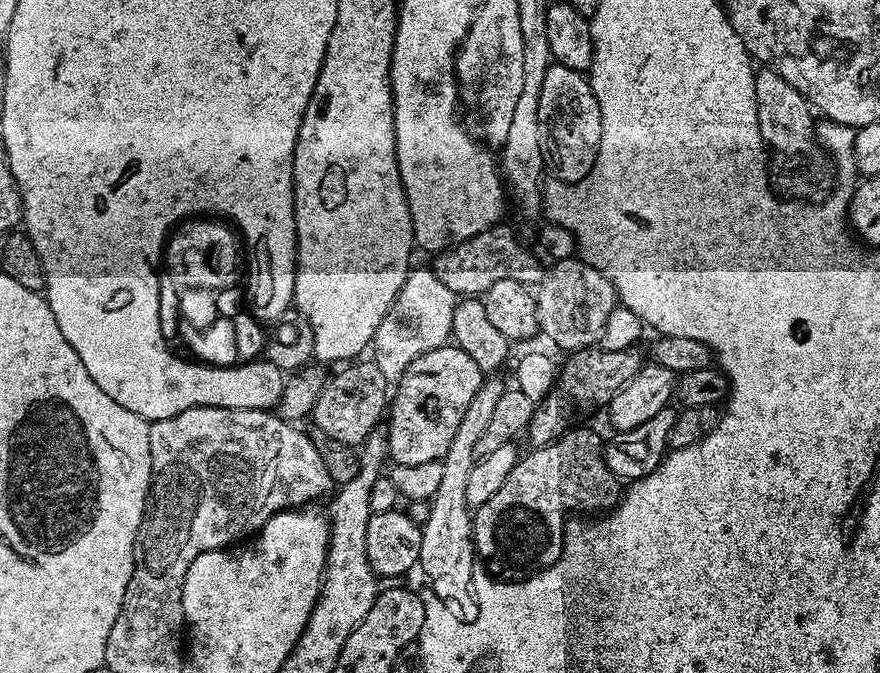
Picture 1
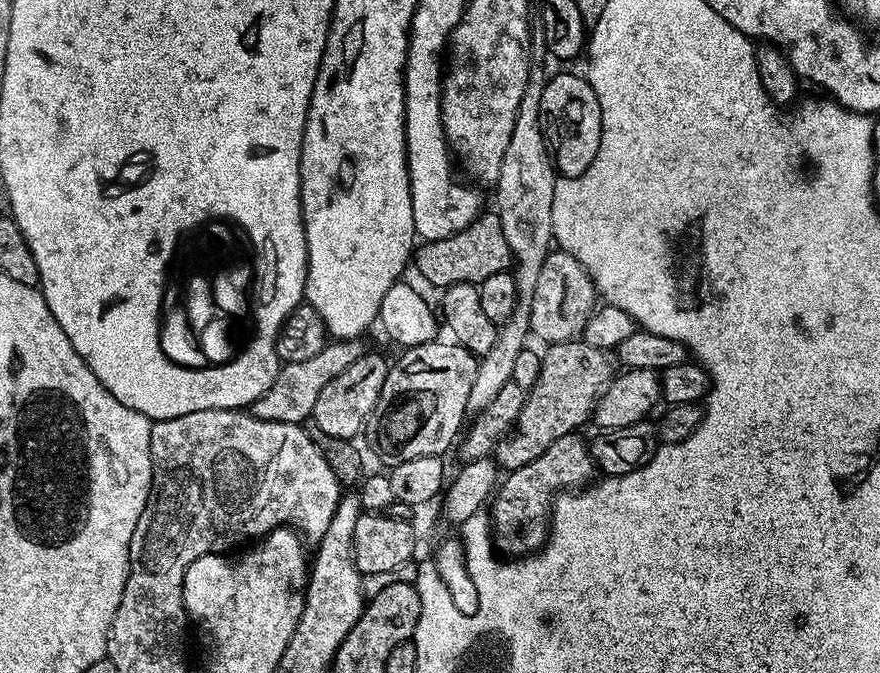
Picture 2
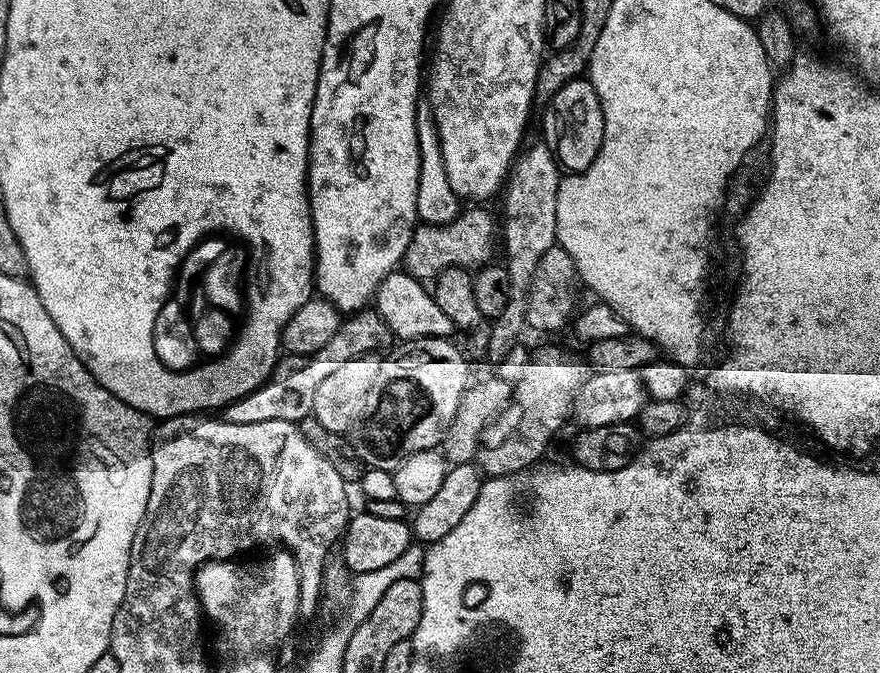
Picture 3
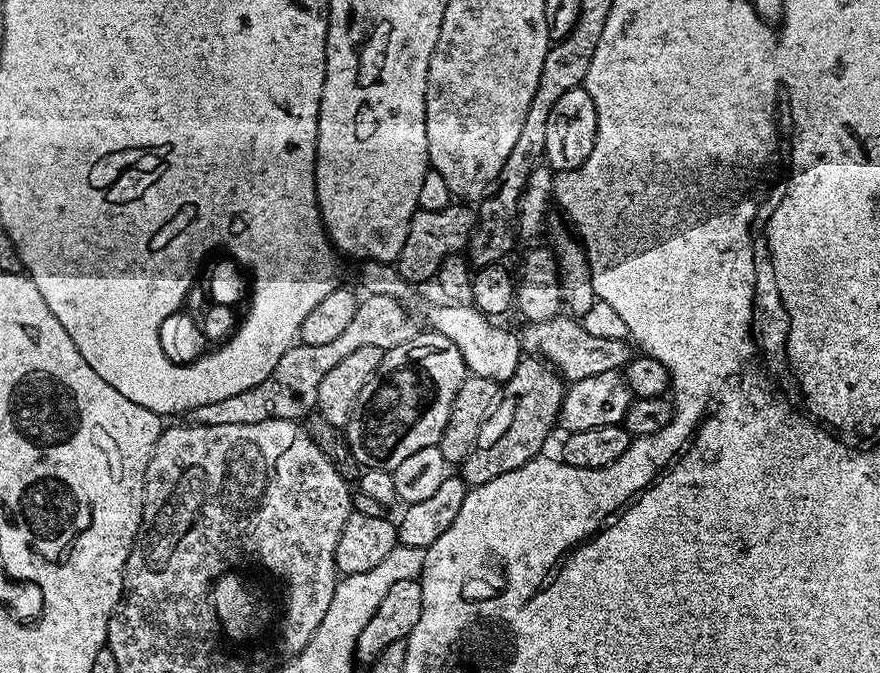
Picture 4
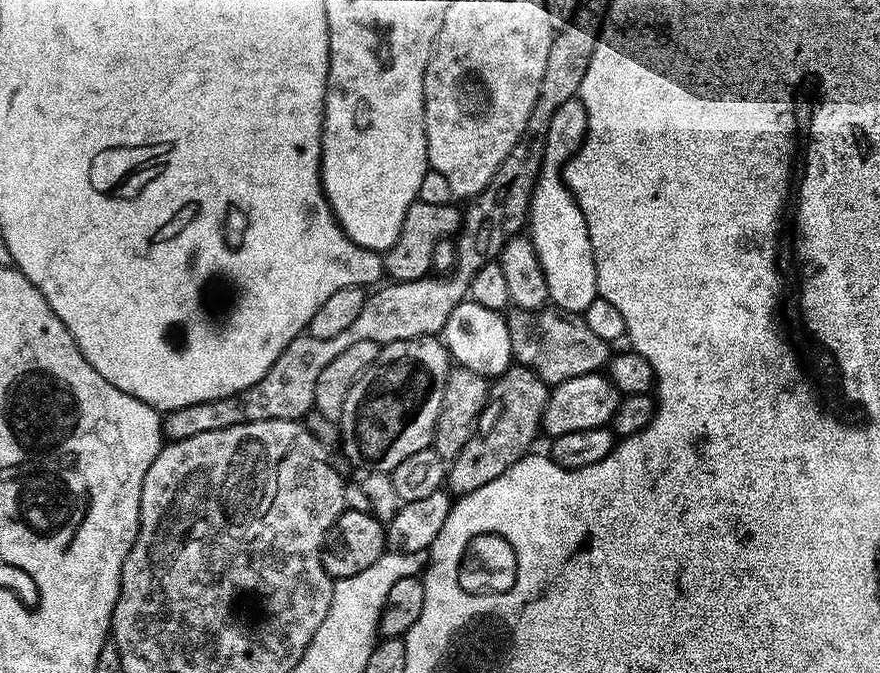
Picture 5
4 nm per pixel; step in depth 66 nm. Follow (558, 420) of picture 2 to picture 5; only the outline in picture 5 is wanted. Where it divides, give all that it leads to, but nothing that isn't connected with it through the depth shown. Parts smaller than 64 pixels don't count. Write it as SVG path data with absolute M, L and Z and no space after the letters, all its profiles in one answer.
M513 363L498 377L491 385L490 396L493 401L500 400L501 412L488 425L483 425L484 432L482 428L470 437L458 458L447 465L446 488L453 497L465 496L478 490L478 486L486 486L486 482L494 482L498 474L510 470L514 462L533 451L532 443L542 432L549 391L549 385L540 380L534 370L521 364Z

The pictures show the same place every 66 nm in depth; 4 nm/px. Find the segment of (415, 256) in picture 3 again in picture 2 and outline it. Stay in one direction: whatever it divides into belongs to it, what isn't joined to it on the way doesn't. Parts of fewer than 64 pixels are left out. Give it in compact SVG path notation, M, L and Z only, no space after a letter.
M495 214L477 216L473 224L466 226L466 230L450 234L450 238L421 243L414 252L414 268L415 264L421 278L433 284L437 290L449 288L458 282L479 286L486 278L513 267L510 245L506 243L506 234L502 234L502 224Z

